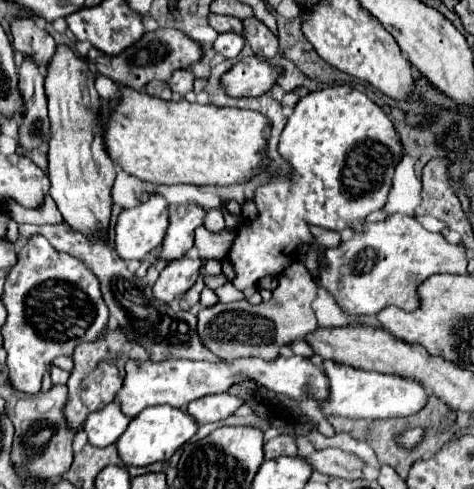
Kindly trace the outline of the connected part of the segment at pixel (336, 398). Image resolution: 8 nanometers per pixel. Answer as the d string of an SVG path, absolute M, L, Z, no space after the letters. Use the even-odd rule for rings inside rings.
M323 362L327 376L329 376L329 400L321 406L323 414L337 414L345 418L363 418L363 420L377 420L377 418L397 418L397 416L411 416L417 414L429 398L429 392L419 380L409 376L393 376L381 372L357 372L355 368L345 368L333 362Z

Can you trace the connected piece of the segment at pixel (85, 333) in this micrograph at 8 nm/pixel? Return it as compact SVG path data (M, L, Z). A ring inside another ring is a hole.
M43 236L29 238L27 244L17 252L17 264L11 268L5 280L3 304L7 308L7 322L1 330L3 348L7 352L7 374L13 386L27 394L41 390L43 374L57 356L71 356L75 346L99 340L109 322L109 312L101 298L97 276L85 264L81 264L81 260L69 254L53 252L53 246Z

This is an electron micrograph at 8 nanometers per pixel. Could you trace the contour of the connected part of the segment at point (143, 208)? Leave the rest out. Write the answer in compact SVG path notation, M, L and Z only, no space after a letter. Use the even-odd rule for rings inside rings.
M151 194L145 202L133 208L121 210L115 226L115 250L123 260L141 260L147 256L155 246L159 246L167 234L169 228L169 210L167 200L163 194Z

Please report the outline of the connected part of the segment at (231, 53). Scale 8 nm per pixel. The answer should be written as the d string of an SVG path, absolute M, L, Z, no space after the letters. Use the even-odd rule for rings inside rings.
M225 32L225 34L219 34L219 38L213 44L213 50L225 58L237 58L243 48L243 42L245 42L243 36L237 36L233 32Z

